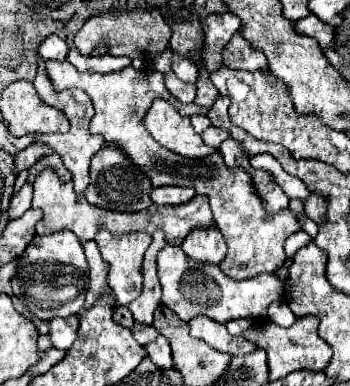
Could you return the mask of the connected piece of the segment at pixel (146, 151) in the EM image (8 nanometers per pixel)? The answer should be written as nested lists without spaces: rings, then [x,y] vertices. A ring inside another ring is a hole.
[[[45,61],[45,71],[57,92],[81,87],[91,97],[95,115],[91,119],[89,131],[95,135],[105,135],[107,145],[109,143],[119,145],[129,155],[129,159],[153,181],[153,187],[185,185],[209,197],[211,209],[215,211],[215,223],[221,229],[229,247],[225,261],[219,265],[227,277],[239,281],[239,279],[249,279],[253,275],[259,275],[263,271],[273,273],[275,269],[283,267],[285,239],[301,231],[297,213],[293,213],[291,209],[283,209],[281,213],[269,215],[265,205],[261,205],[261,197],[253,193],[253,179],[245,169],[241,167],[227,169],[221,153],[213,153],[205,159],[187,159],[187,157],[175,155],[169,149],[163,149],[143,125],[143,117],[155,99],[171,99],[171,103],[177,109],[189,109],[189,117],[195,114],[206,115],[208,108],[199,107],[195,103],[183,105],[181,101],[177,101],[165,89],[163,75],[159,71],[149,73],[149,71],[137,71],[133,67],[125,67],[121,71],[105,73],[105,75],[93,73],[93,71],[79,73],[69,61]]]

